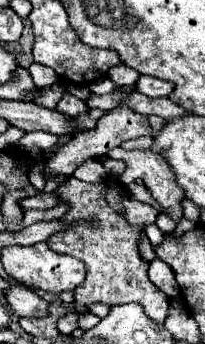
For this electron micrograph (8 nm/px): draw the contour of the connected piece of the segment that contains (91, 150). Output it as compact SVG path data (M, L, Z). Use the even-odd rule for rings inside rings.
M119 106L119 108L113 108L109 110L105 116L101 116L97 120L97 126L93 130L87 130L87 132L81 132L77 136L71 138L71 142L67 142L65 146L57 148L57 152L53 152L47 160L47 178L49 176L55 176L55 174L65 174L65 176L71 176L75 172L75 168L79 164L83 164L85 160L91 160L91 158L101 158L101 156L107 156L107 152L115 146L119 146L121 142L125 140L131 140L131 138L139 138L139 136L153 136L153 128L149 126L149 120L147 116L127 108L127 106Z

